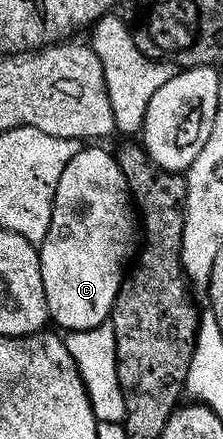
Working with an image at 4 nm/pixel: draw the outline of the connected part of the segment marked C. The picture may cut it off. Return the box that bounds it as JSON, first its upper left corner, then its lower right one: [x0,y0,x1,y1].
[39,146,139,332]

